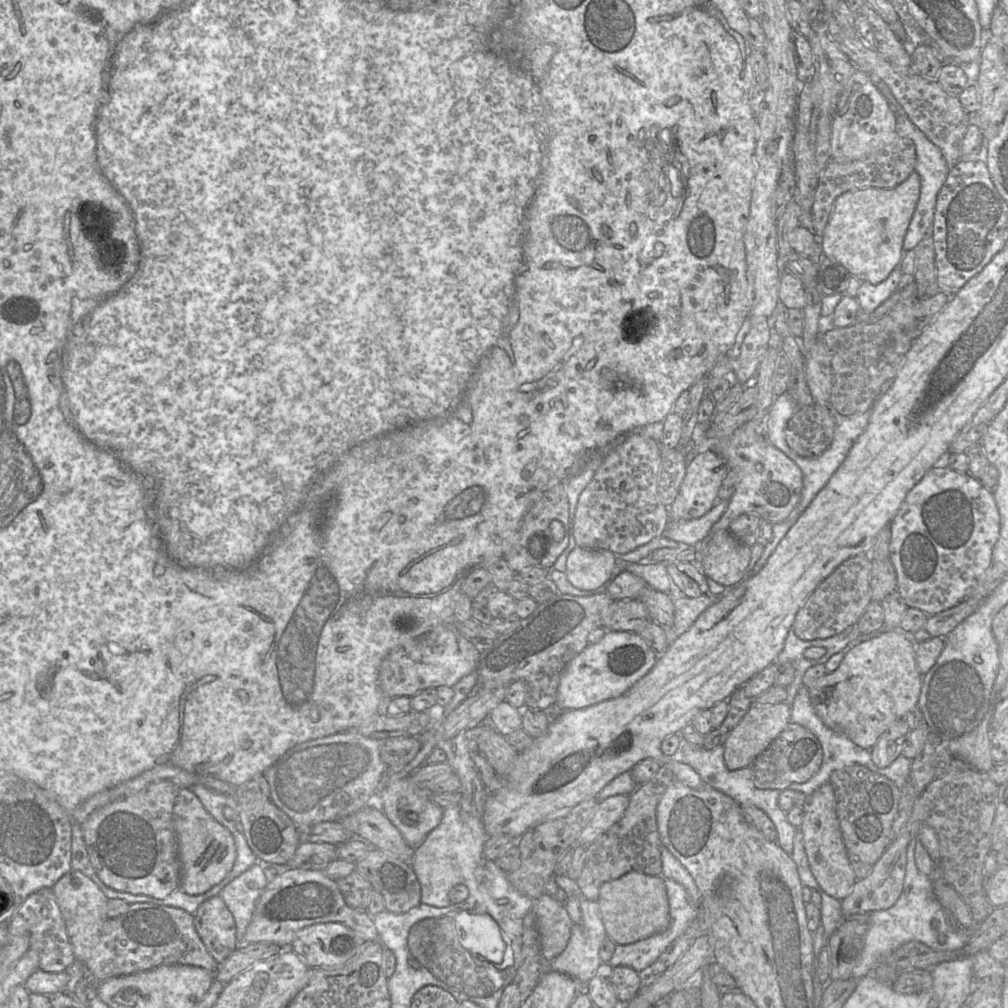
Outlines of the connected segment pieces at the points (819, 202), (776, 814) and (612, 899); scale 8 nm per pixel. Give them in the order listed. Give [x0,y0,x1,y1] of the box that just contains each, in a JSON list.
[[810,136,915,238],[677,739,798,856],[598,871,670,945]]

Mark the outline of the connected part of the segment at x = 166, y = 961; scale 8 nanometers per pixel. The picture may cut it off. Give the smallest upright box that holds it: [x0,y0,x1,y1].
[85,903,218,982]

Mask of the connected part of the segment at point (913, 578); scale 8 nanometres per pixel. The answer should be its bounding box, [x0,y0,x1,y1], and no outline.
[889,467,1000,616]

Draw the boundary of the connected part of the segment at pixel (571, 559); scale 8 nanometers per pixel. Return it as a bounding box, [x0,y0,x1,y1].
[565,546,616,590]

